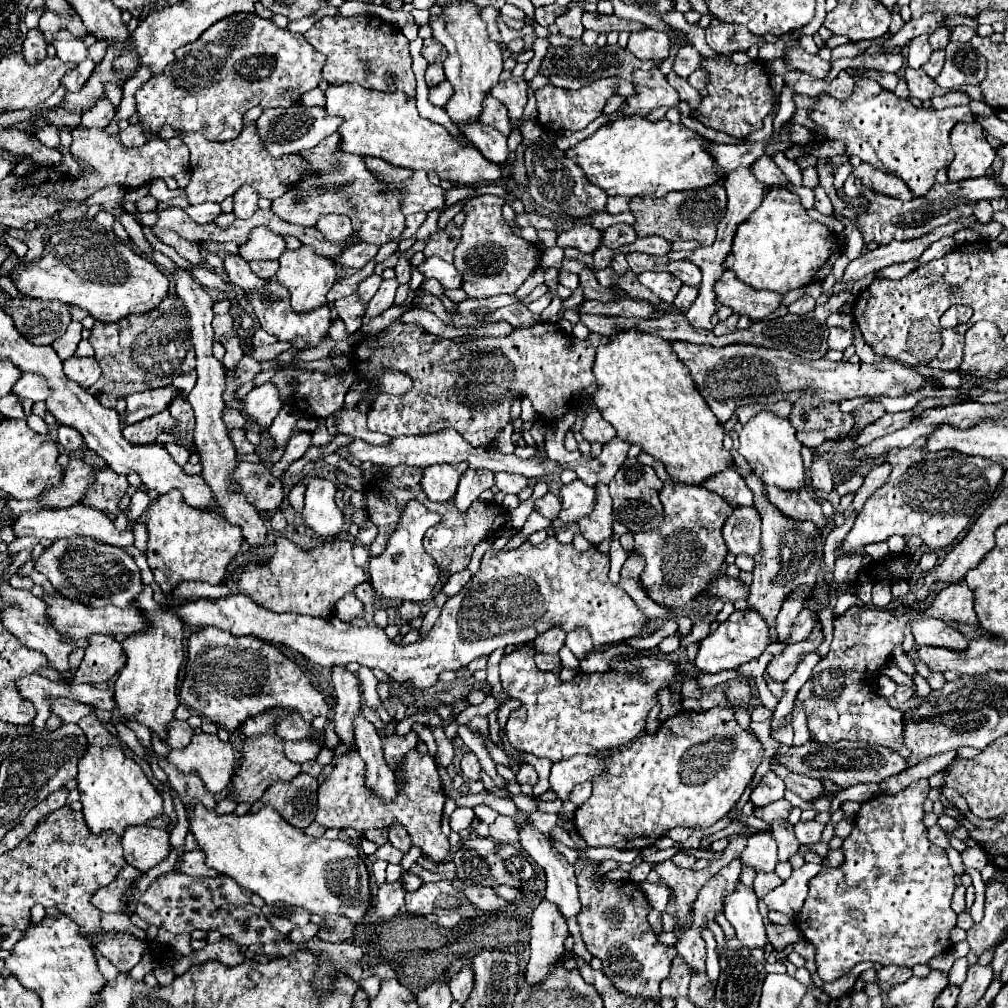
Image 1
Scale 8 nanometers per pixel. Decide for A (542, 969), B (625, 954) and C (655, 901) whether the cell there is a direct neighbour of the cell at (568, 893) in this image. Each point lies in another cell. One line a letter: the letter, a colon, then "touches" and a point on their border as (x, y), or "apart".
A: touches (557, 906)
B: touches (577, 892)
C: apart

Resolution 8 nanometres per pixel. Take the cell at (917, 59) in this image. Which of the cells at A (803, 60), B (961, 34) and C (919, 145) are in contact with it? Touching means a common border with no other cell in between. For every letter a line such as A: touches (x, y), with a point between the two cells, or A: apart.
A: apart
B: apart
C: apart

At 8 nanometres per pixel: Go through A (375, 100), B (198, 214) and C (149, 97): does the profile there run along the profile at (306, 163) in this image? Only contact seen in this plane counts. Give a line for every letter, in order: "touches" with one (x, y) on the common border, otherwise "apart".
A: touches (340, 141)
B: touches (205, 202)
C: touches (211, 140)

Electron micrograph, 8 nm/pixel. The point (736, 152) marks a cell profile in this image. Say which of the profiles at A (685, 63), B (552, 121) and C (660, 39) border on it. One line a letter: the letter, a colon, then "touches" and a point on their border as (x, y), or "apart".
A: apart
B: apart
C: apart

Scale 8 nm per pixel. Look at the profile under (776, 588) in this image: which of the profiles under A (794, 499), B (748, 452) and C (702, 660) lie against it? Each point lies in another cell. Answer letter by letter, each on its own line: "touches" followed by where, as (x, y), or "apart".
A: touches (794, 518)
B: touches (759, 476)
C: touches (760, 615)

